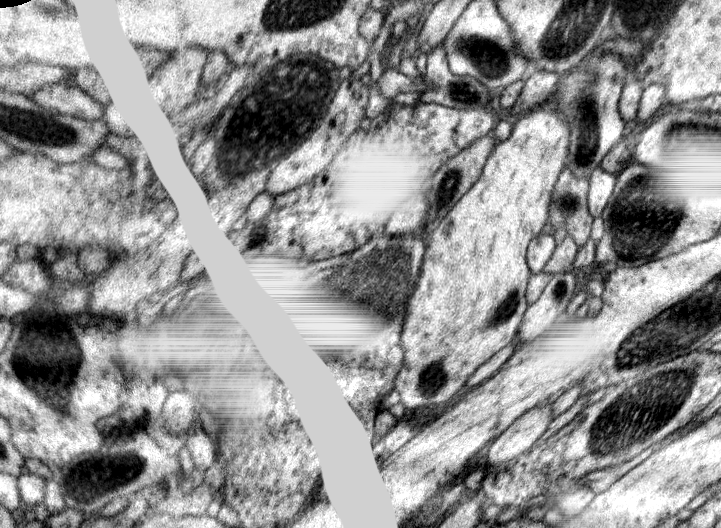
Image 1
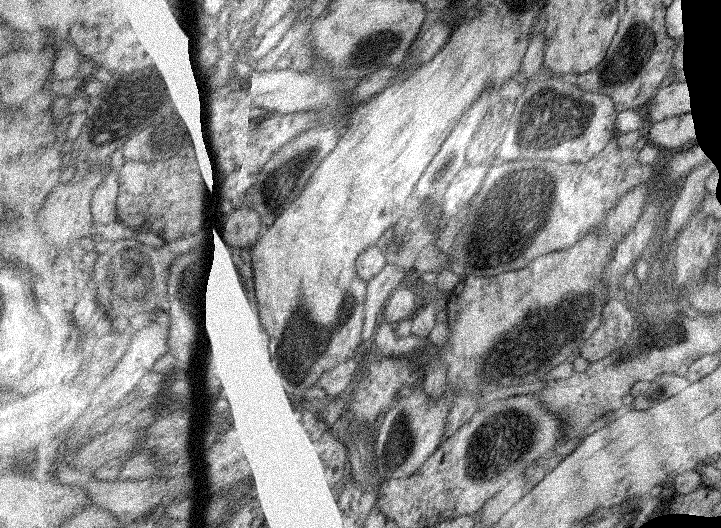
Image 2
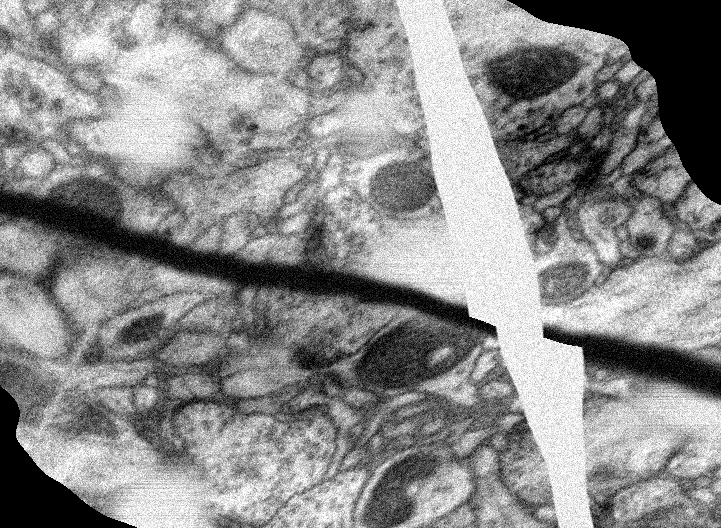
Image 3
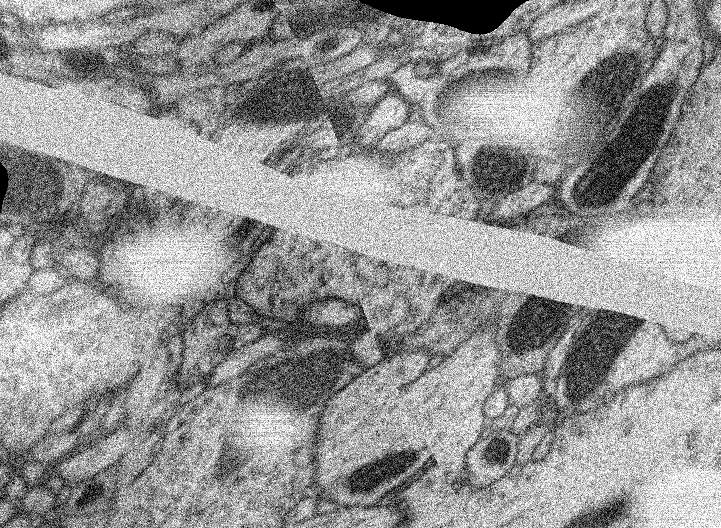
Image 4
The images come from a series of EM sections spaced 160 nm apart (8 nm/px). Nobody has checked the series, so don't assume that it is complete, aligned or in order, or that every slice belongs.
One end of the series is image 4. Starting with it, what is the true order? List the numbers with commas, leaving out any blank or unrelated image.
4, 1, 2, 3

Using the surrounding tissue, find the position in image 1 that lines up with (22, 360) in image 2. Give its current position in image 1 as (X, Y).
(119, 404)

